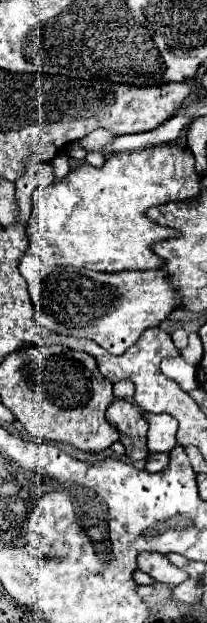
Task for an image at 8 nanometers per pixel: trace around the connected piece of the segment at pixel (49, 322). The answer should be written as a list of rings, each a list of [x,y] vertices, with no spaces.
[[[25,253],[19,263],[35,305],[35,321],[55,333],[95,341],[113,355],[125,353],[145,329],[159,325],[175,309],[175,287],[159,271],[121,271],[97,273],[89,269],[41,265],[35,269],[35,257]]]

